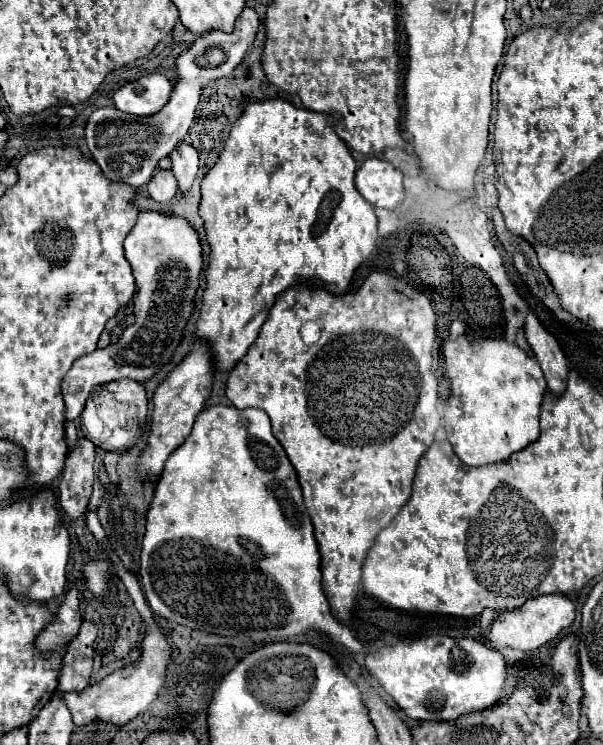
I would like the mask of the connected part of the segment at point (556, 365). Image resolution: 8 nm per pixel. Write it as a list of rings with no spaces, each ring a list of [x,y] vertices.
[[[531,312],[525,318],[525,338],[535,354],[535,358],[541,364],[541,370],[545,374],[547,380],[547,388],[553,390],[553,394],[561,394],[565,390],[567,384],[567,358],[559,346],[559,342],[555,340],[553,334],[549,334],[543,324],[539,322],[539,318]]]

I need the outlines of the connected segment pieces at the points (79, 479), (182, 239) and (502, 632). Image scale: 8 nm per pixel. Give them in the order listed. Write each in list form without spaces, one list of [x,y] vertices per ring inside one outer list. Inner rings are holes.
[[[79,438],[75,448],[65,460],[65,470],[59,482],[59,494],[61,506],[71,520],[81,518],[87,510],[91,486],[95,480],[93,460],[95,460],[95,446],[87,438]]]
[[[141,210],[137,224],[125,238],[125,258],[133,268],[137,286],[133,296],[135,324],[123,332],[117,344],[109,344],[107,348],[95,350],[73,362],[61,386],[67,420],[75,420],[83,412],[95,386],[117,378],[131,378],[143,384],[157,374],[175,354],[191,318],[203,270],[203,246],[189,220],[157,210]]]
[[[549,594],[549,596],[537,596],[535,600],[525,602],[521,608],[505,610],[501,612],[487,634],[487,640],[495,648],[517,648],[521,652],[531,652],[549,640],[553,640],[561,630],[569,628],[575,618],[575,604],[565,594]]]

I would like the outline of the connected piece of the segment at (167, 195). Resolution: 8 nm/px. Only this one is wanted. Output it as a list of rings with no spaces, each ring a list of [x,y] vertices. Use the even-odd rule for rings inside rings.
[[[157,170],[147,184],[149,196],[157,202],[169,202],[177,194],[177,178],[171,170]]]

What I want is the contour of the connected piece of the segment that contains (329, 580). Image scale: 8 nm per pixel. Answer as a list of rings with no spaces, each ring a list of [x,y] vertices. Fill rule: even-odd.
[[[375,270],[375,272],[371,272],[371,274],[369,274],[369,276],[367,276],[367,278],[365,278],[365,282],[363,282],[363,284],[361,284],[361,288],[359,288],[359,290],[349,290],[349,292],[345,292],[345,294],[333,294],[333,292],[329,292],[329,290],[325,290],[325,288],[319,288],[319,286],[313,286],[313,284],[311,284],[311,286],[309,286],[309,284],[301,284],[301,286],[295,286],[295,288],[289,288],[289,290],[285,290],[285,292],[283,292],[283,294],[279,294],[279,296],[277,296],[277,300],[275,300],[275,304],[273,304],[273,308],[271,308],[271,312],[269,312],[269,318],[267,318],[267,320],[265,320],[265,324],[263,324],[263,328],[261,328],[261,332],[259,332],[259,338],[257,338],[257,340],[255,340],[255,342],[253,342],[253,344],[251,344],[251,346],[249,346],[249,350],[247,350],[247,354],[245,354],[245,356],[243,356],[243,358],[241,358],[241,362],[237,362],[237,364],[235,364],[235,368],[233,368],[233,370],[231,370],[231,372],[229,372],[229,378],[227,378],[227,398],[229,398],[229,400],[231,400],[231,402],[233,402],[233,404],[235,404],[235,406],[237,406],[237,408],[249,408],[249,406],[253,406],[253,408],[261,408],[261,410],[265,410],[265,412],[267,412],[267,414],[269,414],[269,418],[271,418],[271,424],[273,424],[273,434],[275,434],[275,438],[277,438],[277,440],[279,440],[279,442],[281,442],[281,446],[283,446],[283,448],[285,448],[285,452],[287,452],[287,456],[289,456],[289,460],[291,460],[291,464],[293,464],[293,468],[295,468],[295,470],[297,470],[297,472],[299,472],[299,484],[301,484],[301,490],[303,490],[303,498],[305,498],[305,506],[307,506],[307,510],[309,510],[309,516],[311,516],[311,522],[313,522],[313,528],[315,528],[315,540],[317,540],[317,544],[319,544],[319,554],[321,554],[321,574],[323,574],[323,592],[325,592],[325,596],[327,596],[327,600],[329,600],[329,606],[331,606],[331,614],[333,614],[333,616],[335,616],[335,618],[337,618],[337,620],[341,620],[341,624],[347,624],[347,626],[351,626],[351,618],[353,618],[353,606],[355,606],[355,602],[357,602],[357,594],[359,594],[359,584],[361,584],[361,564],[363,564],[363,560],[365,560],[365,554],[367,554],[367,550],[369,550],[369,546],[371,546],[371,544],[373,544],[373,540],[375,540],[375,536],[377,536],[377,534],[379,534],[379,532],[381,532],[381,530],[383,530],[383,528],[385,528],[385,526],[387,526],[387,524],[389,524],[389,522],[391,522],[391,520],[393,520],[393,516],[395,516],[395,514],[397,514],[397,512],[399,512],[399,510],[401,510],[401,506],[403,506],[403,504],[405,504],[405,502],[407,502],[407,500],[409,500],[409,496],[411,496],[411,488],[413,488],[413,478],[415,478],[415,472],[417,472],[417,462],[419,462],[419,458],[421,458],[421,456],[423,456],[423,452],[425,452],[425,450],[427,450],[427,448],[429,448],[429,446],[431,446],[431,442],[435,442],[435,440],[447,440],[447,430],[445,430],[445,424],[443,424],[443,406],[445,406],[445,404],[441,404],[441,406],[437,406],[437,404],[439,404],[439,398],[441,398],[441,402],[443,402],[443,396],[441,396],[441,392],[443,392],[443,388],[445,388],[445,386],[443,386],[443,378],[441,378],[441,376],[439,376],[439,374],[445,374],[445,376],[447,376],[447,370],[445,370],[445,360],[443,360],[443,346],[445,346],[445,344],[447,344],[447,342],[451,342],[451,340],[457,340],[457,339],[450,339],[450,340],[449,340],[449,341],[448,341],[448,340],[447,340],[447,341],[440,341],[440,338],[439,338],[439,335],[438,335],[438,332],[437,332],[437,329],[436,329],[436,318],[437,318],[437,315],[436,315],[436,314],[435,314],[435,312],[434,312],[434,311],[433,311],[433,306],[431,306],[431,300],[429,300],[429,298],[427,298],[427,296],[425,296],[425,294],[423,294],[423,292],[419,292],[419,290],[415,290],[415,288],[411,288],[411,294],[409,294],[409,292],[405,292],[405,290],[401,290],[401,288],[399,288],[399,286],[397,286],[397,278],[393,278],[393,276],[389,276],[389,274],[387,274],[387,272],[377,272],[377,270]]]

